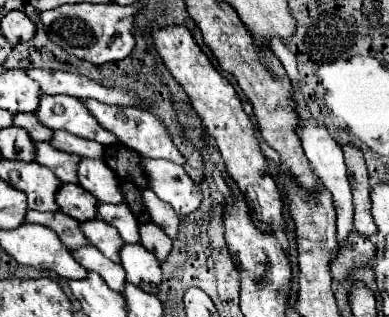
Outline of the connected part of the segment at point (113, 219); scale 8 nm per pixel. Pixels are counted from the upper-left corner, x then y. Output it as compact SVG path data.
M98 203L98 217L104 219L106 223L110 223L112 227L116 227L120 237L124 239L124 243L138 243L140 241L140 237L138 237L138 221L130 213L126 203L118 203L118 205Z

